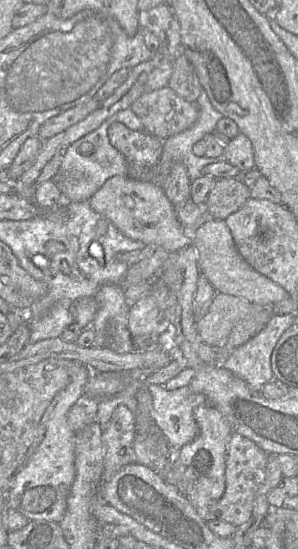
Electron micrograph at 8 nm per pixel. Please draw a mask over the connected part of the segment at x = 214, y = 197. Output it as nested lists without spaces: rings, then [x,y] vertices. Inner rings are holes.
[[[219,178],[205,201],[205,210],[211,219],[225,220],[238,211],[250,198],[250,188],[239,179]]]

